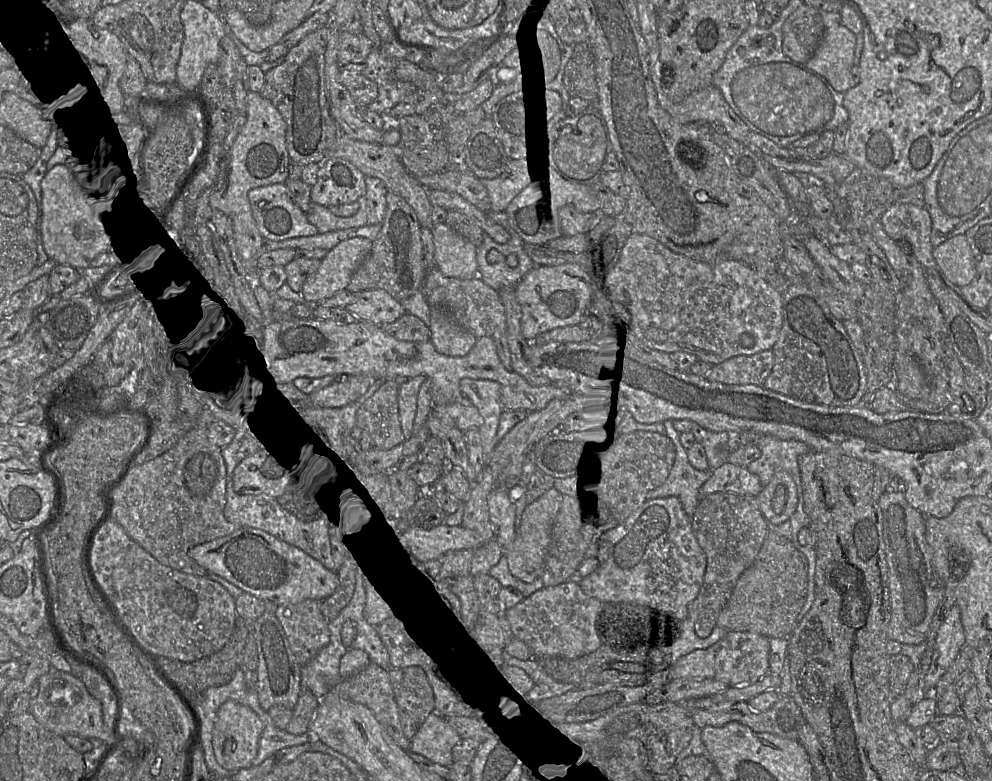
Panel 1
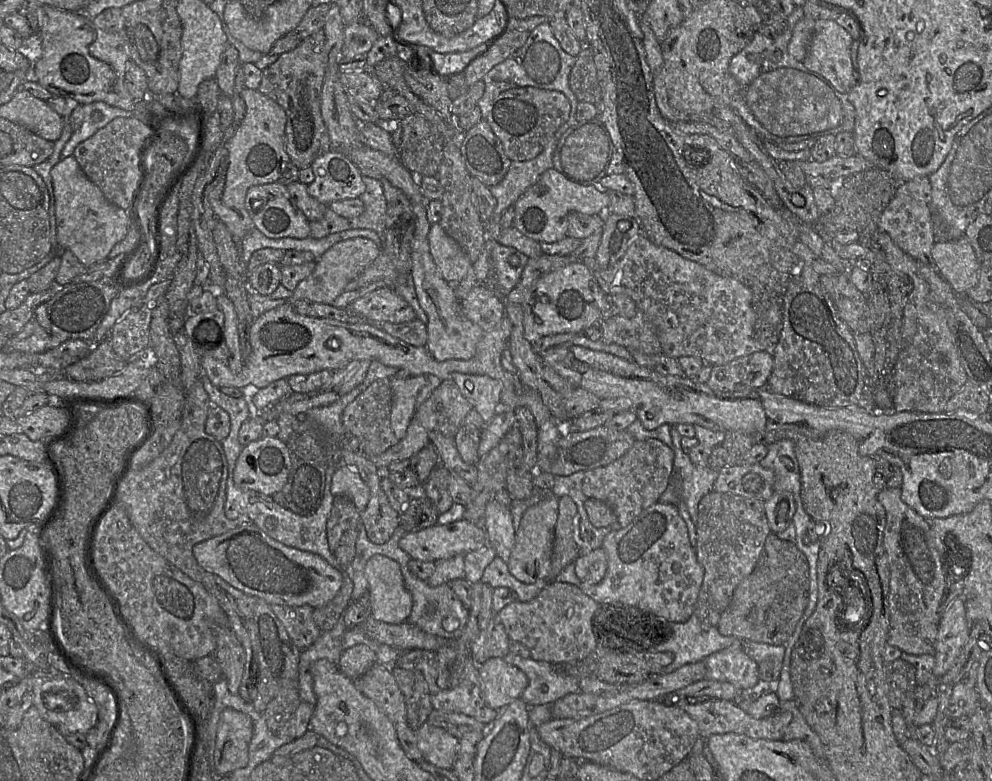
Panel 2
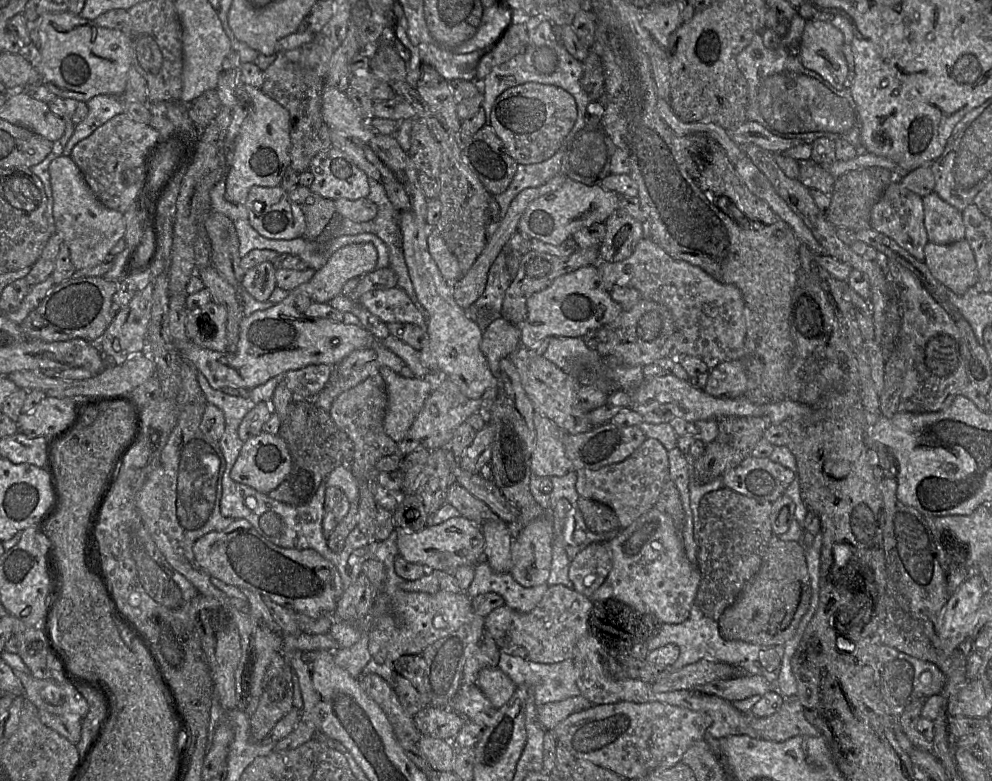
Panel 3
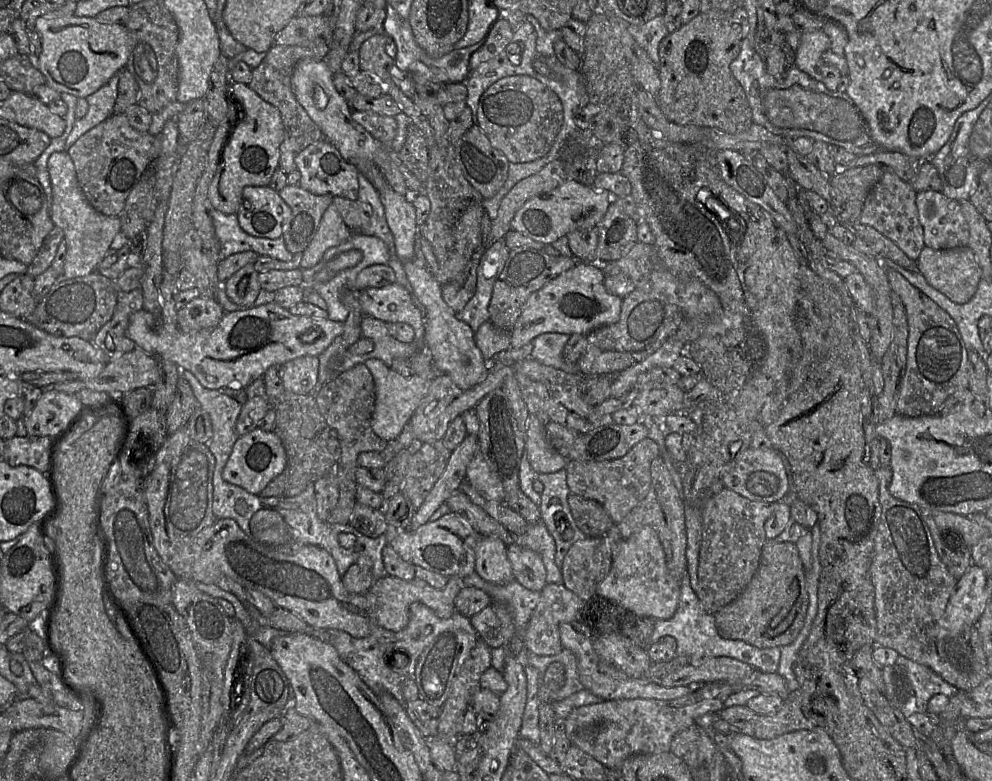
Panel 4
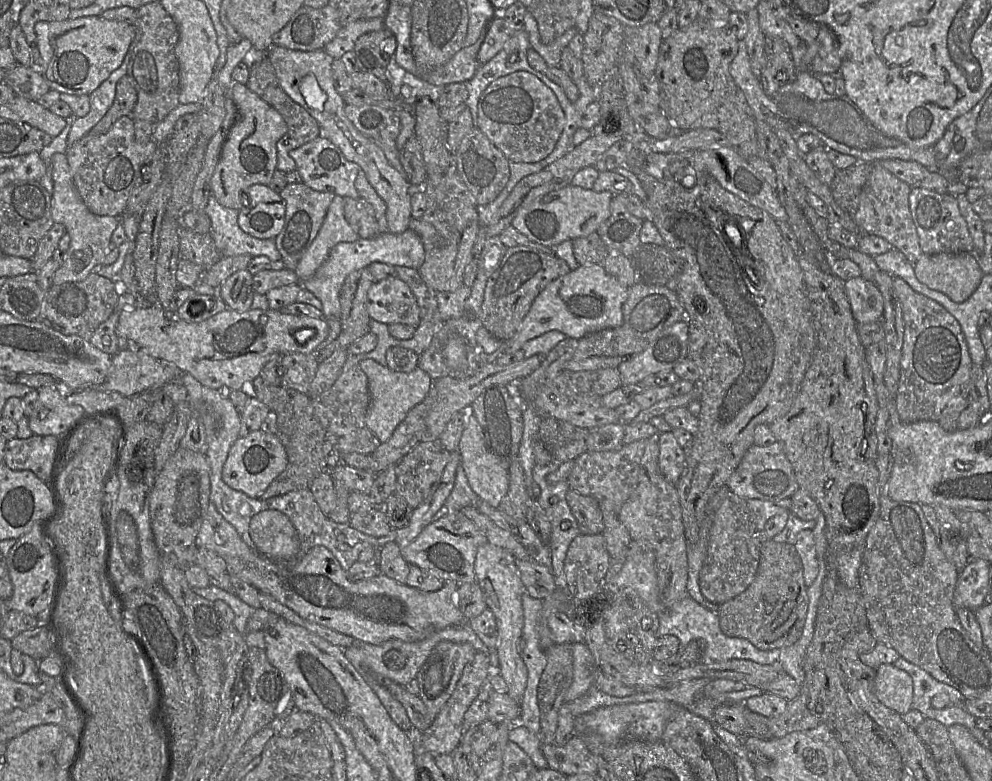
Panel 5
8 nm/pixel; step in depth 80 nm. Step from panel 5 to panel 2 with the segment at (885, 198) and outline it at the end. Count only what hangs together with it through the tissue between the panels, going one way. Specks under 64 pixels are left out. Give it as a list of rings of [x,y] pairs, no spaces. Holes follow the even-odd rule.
[[[895,194],[881,213],[878,229],[888,233],[900,249],[918,262],[933,265],[931,249],[935,243],[935,235],[932,226],[932,211],[927,203],[906,194]]]

